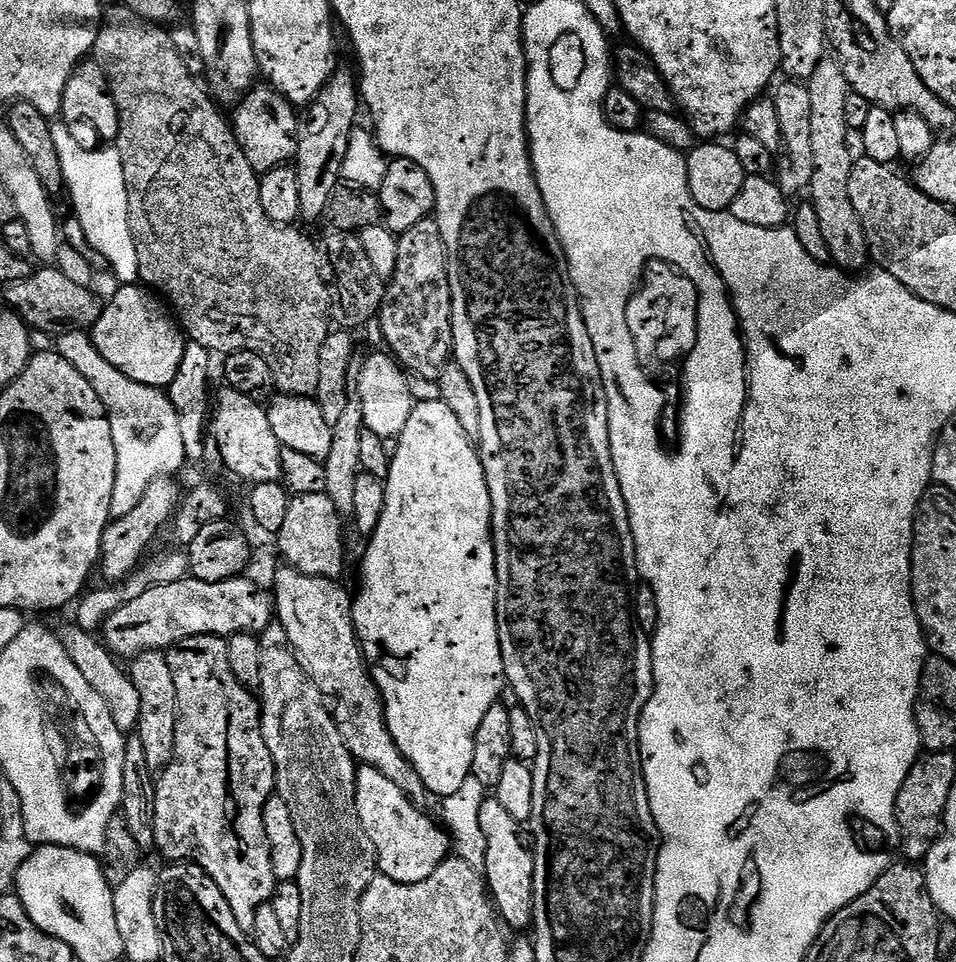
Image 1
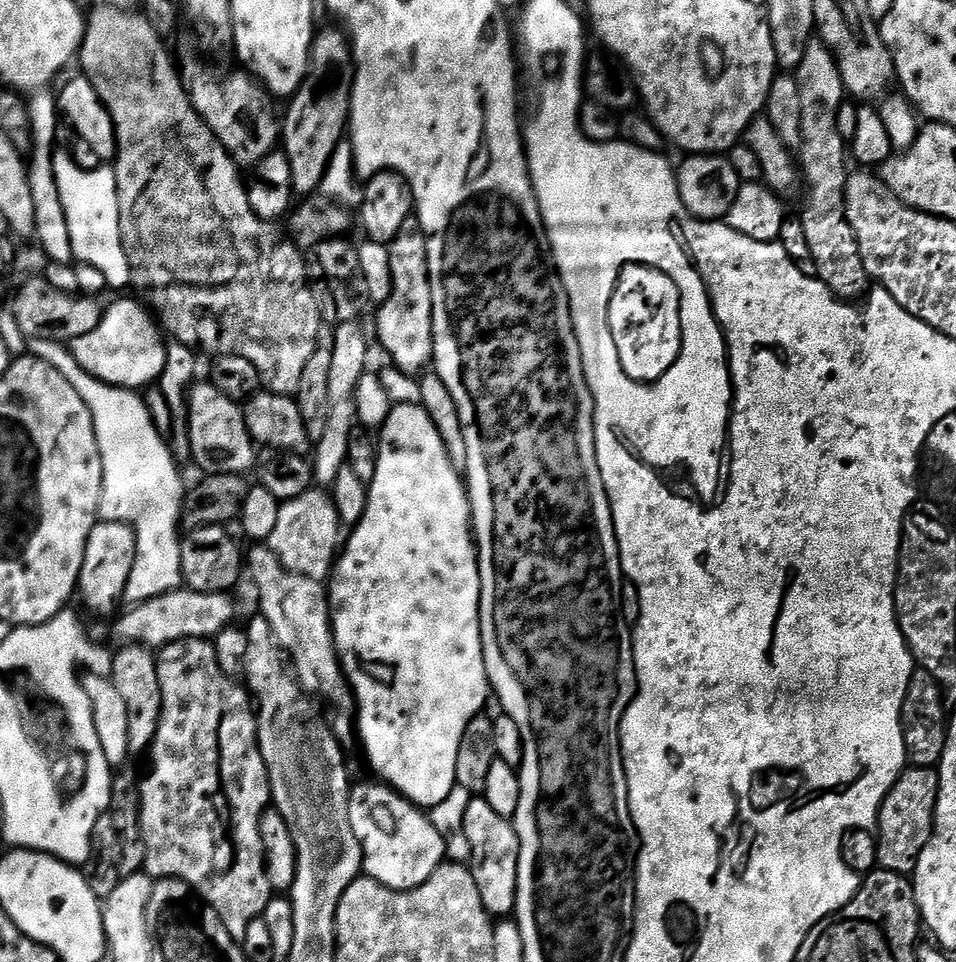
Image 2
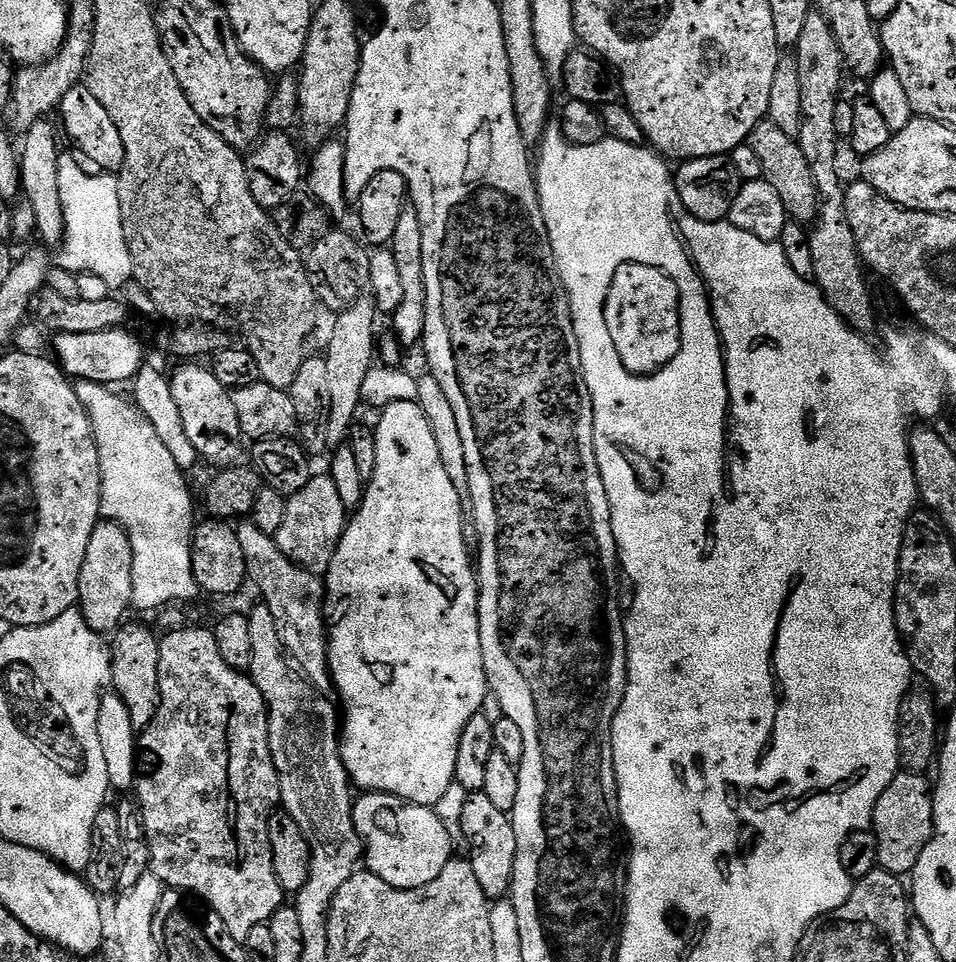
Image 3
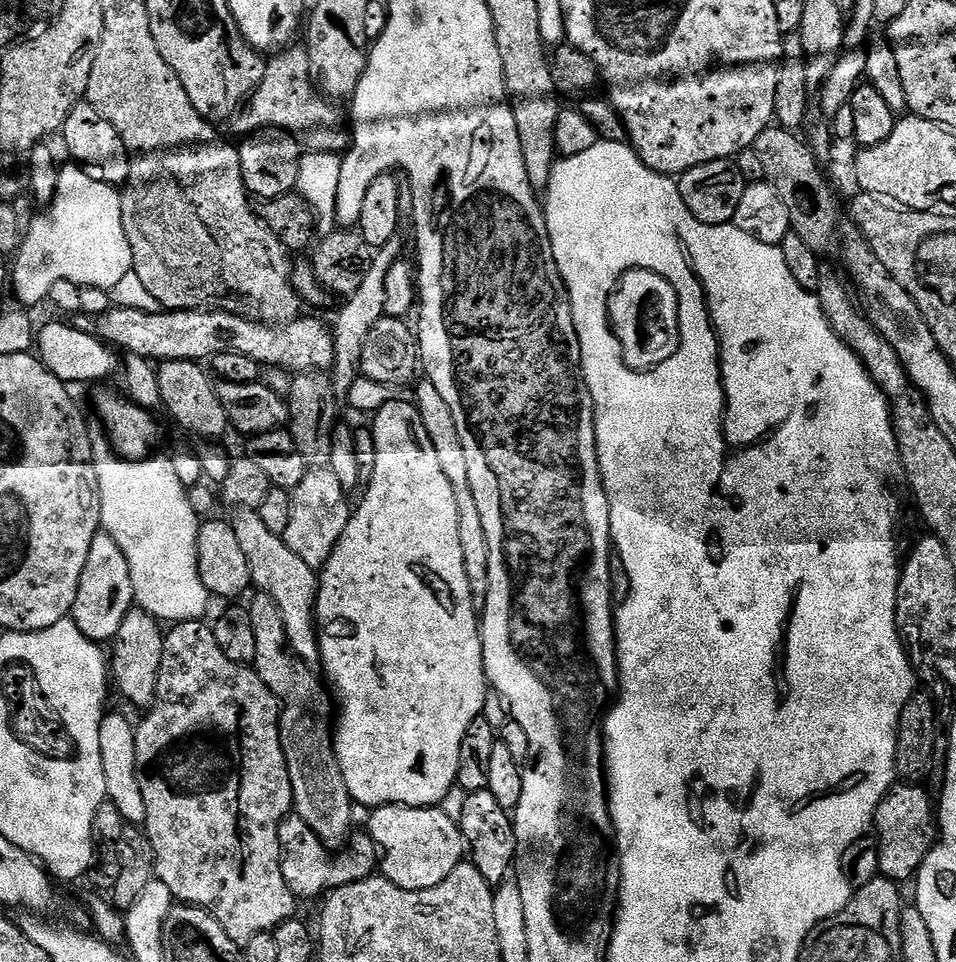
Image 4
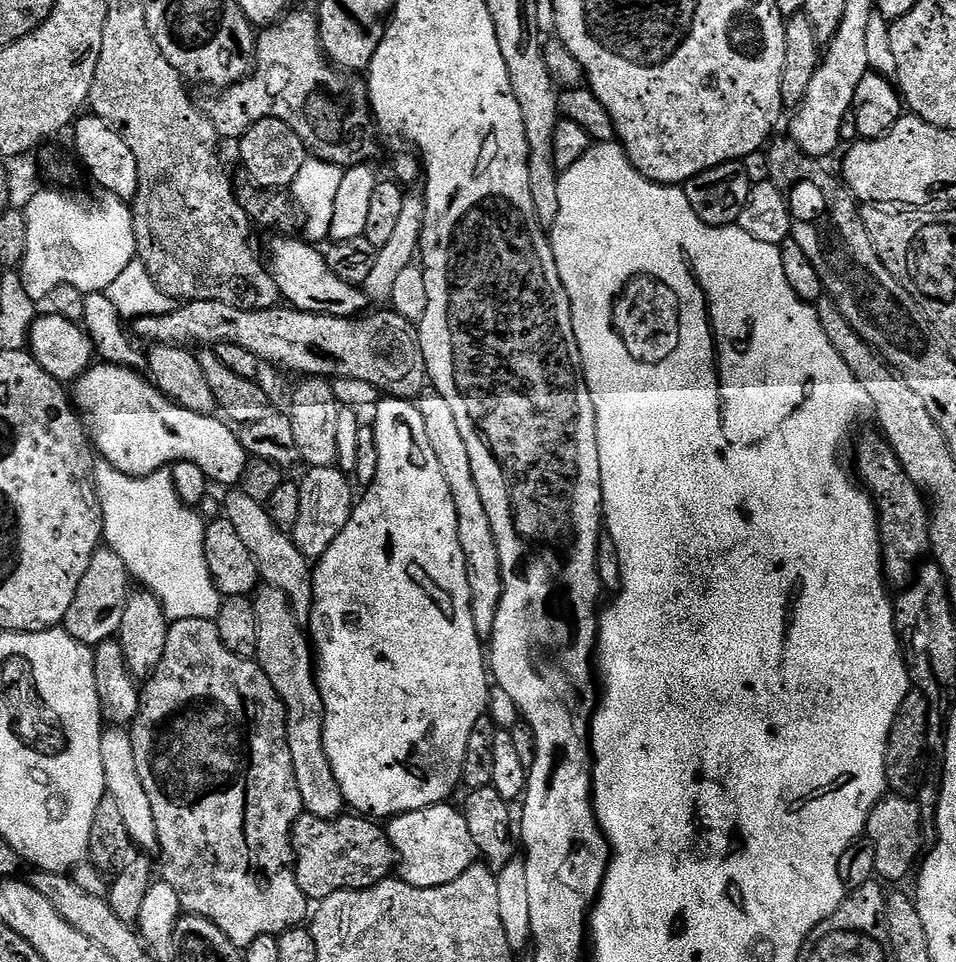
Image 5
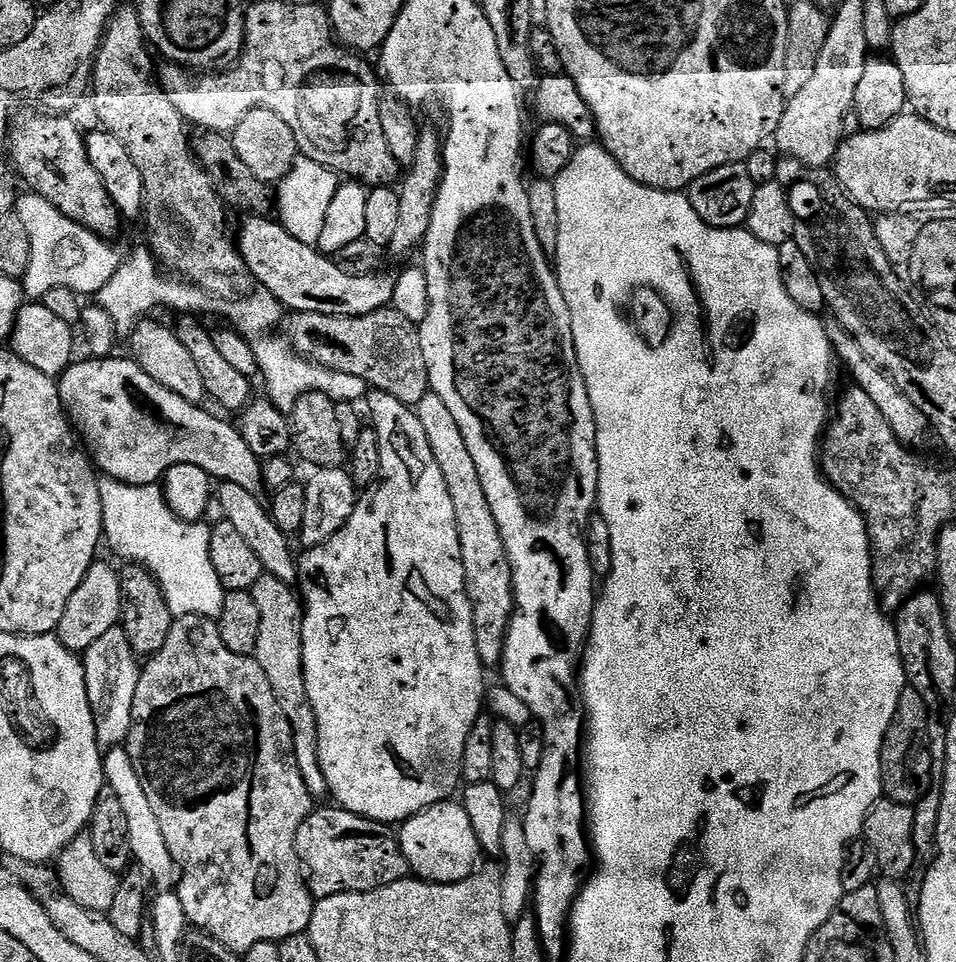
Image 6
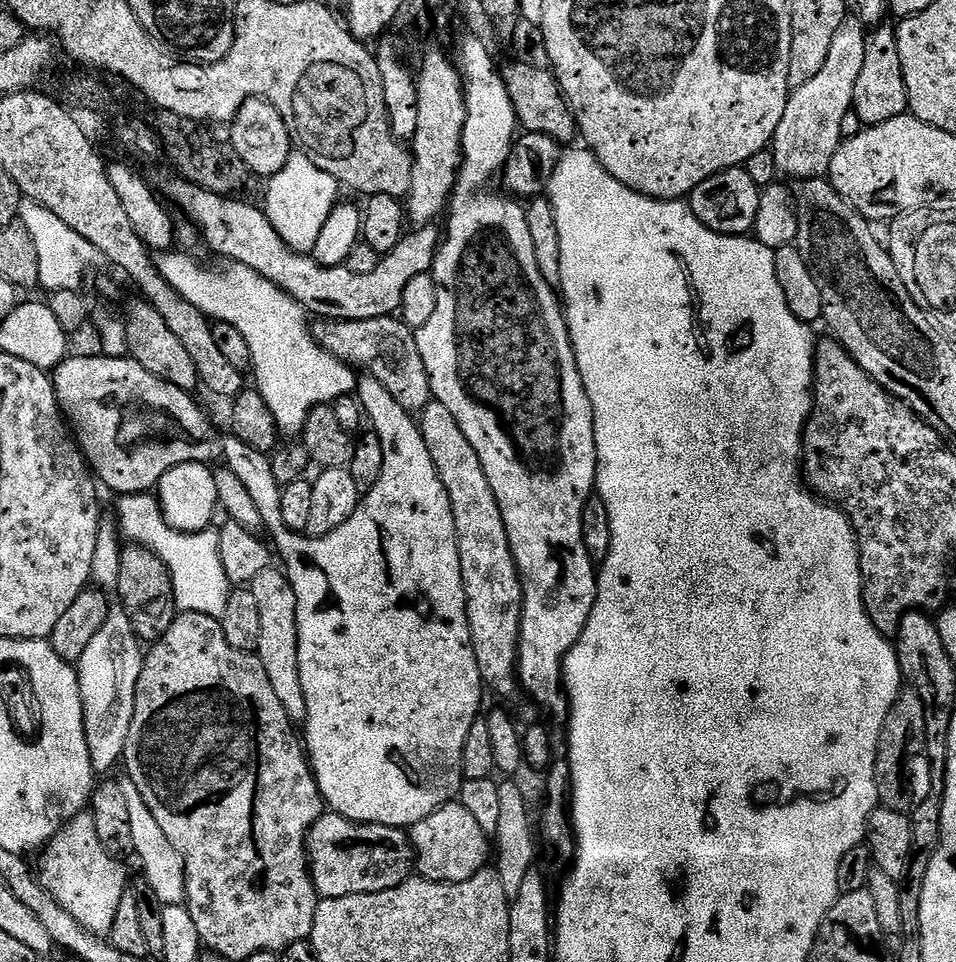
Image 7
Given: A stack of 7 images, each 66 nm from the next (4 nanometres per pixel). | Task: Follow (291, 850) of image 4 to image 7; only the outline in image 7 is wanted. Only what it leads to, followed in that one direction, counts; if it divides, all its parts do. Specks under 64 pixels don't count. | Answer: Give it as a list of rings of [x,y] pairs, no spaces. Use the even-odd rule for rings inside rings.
[[[328,810],[308,833],[308,867],[320,900],[346,898],[350,894],[378,894],[413,879],[416,851],[405,829],[359,824]]]

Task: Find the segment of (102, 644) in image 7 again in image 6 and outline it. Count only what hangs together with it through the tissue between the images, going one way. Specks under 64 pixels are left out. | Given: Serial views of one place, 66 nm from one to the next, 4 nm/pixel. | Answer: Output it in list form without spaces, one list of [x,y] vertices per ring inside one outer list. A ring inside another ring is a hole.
[[[123,627],[106,630],[106,634],[102,634],[102,638],[98,638],[98,642],[87,649],[82,659],[87,697],[90,698],[91,713],[94,714],[95,736],[99,746],[102,750],[108,750],[118,744],[123,745],[128,739],[133,720],[134,693],[141,669],[138,656],[130,646],[130,638],[126,638]]]

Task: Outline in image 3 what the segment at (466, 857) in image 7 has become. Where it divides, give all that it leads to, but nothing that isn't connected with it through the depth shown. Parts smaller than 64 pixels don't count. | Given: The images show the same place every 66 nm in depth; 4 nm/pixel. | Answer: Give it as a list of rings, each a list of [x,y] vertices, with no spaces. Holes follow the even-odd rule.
[[[385,792],[361,795],[353,803],[353,820],[357,834],[363,840],[367,871],[395,888],[421,888],[454,859],[452,836],[442,817],[431,807],[410,804]]]

